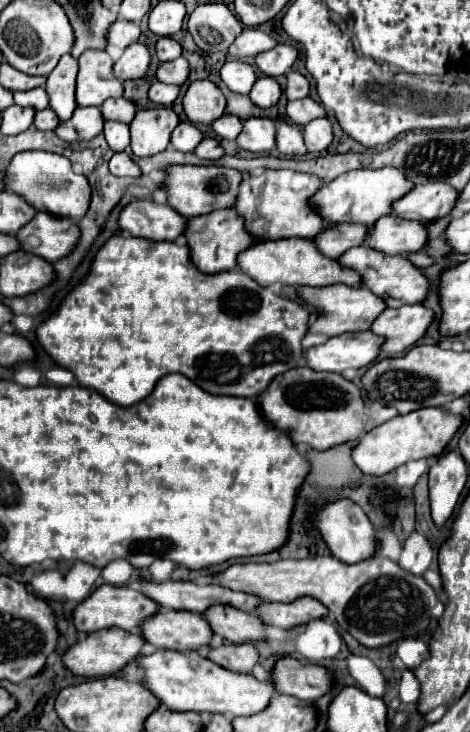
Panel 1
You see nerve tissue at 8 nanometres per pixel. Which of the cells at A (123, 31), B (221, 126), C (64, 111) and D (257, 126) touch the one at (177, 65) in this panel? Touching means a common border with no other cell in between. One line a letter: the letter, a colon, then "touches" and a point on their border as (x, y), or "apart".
A: apart
B: apart
C: apart
D: apart

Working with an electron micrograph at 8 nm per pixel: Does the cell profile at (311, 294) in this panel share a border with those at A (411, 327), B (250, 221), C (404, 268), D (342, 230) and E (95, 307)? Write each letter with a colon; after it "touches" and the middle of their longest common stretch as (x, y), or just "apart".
A: touches (377, 317)
B: apart
C: touches (375, 294)
D: apart
E: touches (311, 316)

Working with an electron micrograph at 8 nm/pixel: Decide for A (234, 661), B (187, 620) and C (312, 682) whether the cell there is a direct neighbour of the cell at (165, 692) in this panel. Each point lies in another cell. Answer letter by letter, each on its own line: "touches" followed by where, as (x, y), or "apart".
A: touches (225, 667)
B: touches (177, 650)
C: touches (273, 685)

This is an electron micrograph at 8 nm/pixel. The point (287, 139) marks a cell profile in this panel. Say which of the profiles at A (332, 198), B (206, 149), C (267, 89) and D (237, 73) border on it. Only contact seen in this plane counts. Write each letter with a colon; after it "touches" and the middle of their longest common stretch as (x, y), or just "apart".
A: apart
B: apart
C: apart
D: apart

